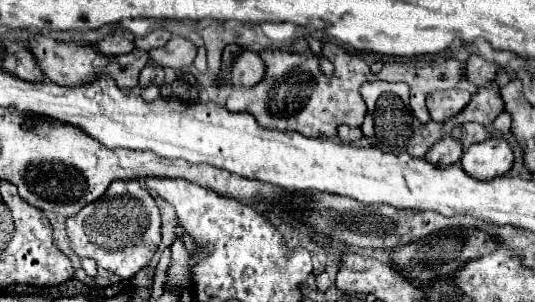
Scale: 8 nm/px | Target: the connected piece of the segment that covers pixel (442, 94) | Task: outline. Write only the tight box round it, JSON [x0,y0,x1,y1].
[427,89,471,121]

